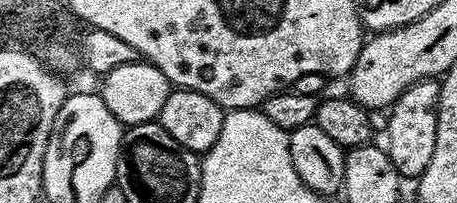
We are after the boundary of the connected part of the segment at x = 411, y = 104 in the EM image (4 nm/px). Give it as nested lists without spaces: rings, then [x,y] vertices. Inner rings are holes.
[[[438,78],[422,79],[405,89],[405,93],[401,93],[389,108],[391,116],[387,119],[385,150],[400,176],[407,178],[408,175],[411,181],[418,180],[432,160],[437,134],[439,86]]]

